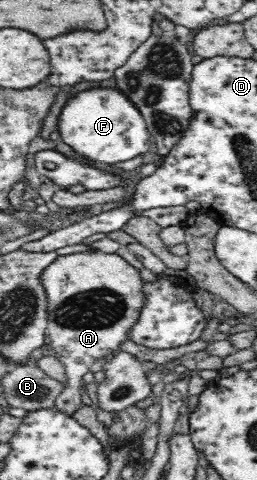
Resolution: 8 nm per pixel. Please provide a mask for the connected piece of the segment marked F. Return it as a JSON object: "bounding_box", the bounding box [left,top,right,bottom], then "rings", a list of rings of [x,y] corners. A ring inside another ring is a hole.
{"bounding_box":[57,86,150,167],"rings":[[[97,86],[78,91],[62,105],[57,117],[58,133],[72,151],[90,161],[90,165],[105,167],[145,155],[150,151],[150,132],[136,104],[116,87]]]}

